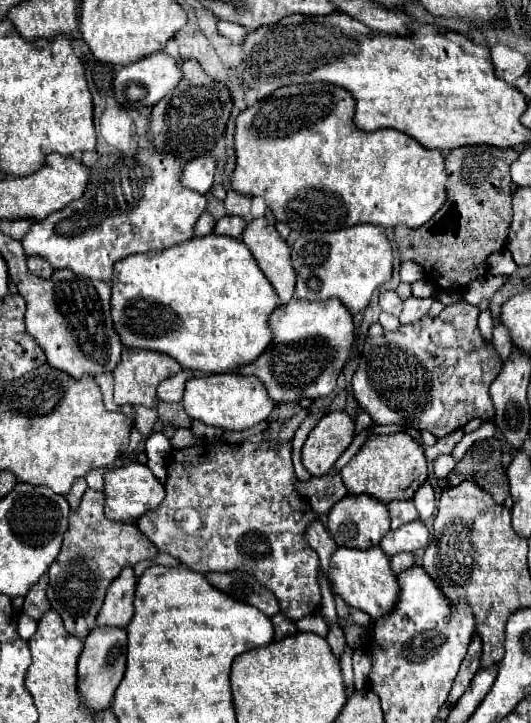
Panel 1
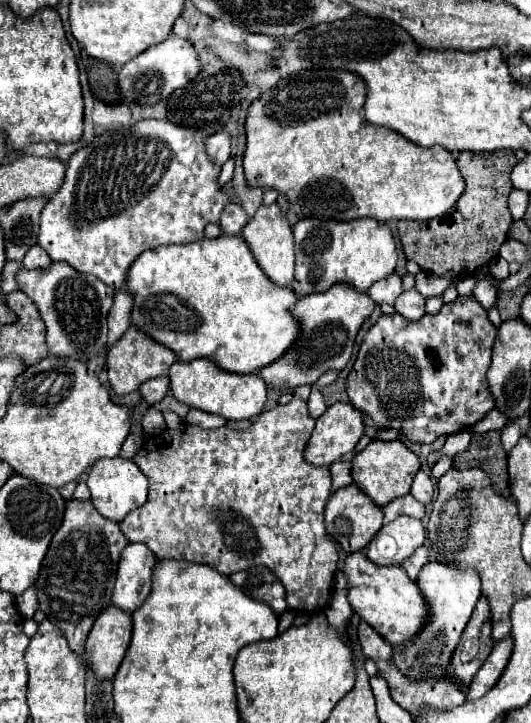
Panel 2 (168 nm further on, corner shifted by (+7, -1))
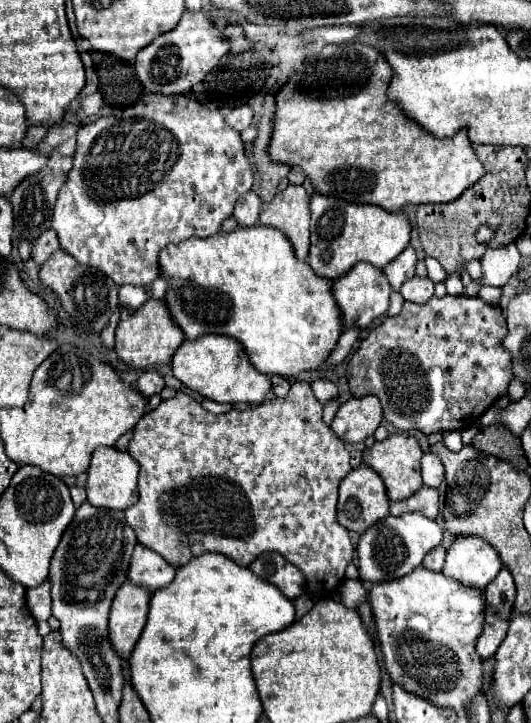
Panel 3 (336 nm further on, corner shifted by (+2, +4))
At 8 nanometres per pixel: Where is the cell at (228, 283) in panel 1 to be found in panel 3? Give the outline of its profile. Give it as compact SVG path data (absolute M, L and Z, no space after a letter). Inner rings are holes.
M269 226L237 228L233 232L217 232L207 238L187 238L181 244L169 244L159 256L161 278L167 280L163 302L171 318L183 330L187 340L203 334L223 334L235 338L249 362L263 374L293 376L313 370L325 362L339 340L339 310L331 296L331 282L313 274L307 262L295 258L285 234Z

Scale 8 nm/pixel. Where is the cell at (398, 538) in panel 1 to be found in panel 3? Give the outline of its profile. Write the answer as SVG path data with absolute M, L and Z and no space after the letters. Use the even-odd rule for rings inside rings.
M407 512L401 516L387 516L385 520L379 520L359 538L357 544L361 580L373 584L409 574L413 568L421 564L423 556L431 548L441 544L441 538L443 538L443 528L435 520L423 516L421 512Z

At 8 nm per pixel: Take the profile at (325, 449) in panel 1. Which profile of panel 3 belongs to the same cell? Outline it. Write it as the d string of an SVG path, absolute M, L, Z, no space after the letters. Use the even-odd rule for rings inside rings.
M363 396L363 398L349 398L341 408L337 410L331 430L335 436L347 444L363 442L365 438L373 436L383 420L381 404L375 396Z

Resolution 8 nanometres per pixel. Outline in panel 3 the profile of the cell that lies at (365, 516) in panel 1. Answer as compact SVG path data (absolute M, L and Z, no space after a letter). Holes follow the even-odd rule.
M361 464L359 468L353 468L343 482L339 484L339 504L337 504L337 522L347 528L349 532L363 534L367 528L371 528L375 522L385 518L389 514L389 498L383 486L383 480L377 472L373 472L369 466Z

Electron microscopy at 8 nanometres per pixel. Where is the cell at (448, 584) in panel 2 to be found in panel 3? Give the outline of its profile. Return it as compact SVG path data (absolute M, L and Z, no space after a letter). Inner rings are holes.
M459 536L447 550L441 574L465 586L485 590L501 568L499 554L493 552L485 540L479 540L477 536Z

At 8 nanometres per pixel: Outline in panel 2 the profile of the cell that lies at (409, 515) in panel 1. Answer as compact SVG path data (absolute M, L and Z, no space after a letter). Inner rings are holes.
M412 495L398 497L398 499L390 501L382 509L384 509L384 523L390 523L390 521L394 521L400 515L408 515L408 517L414 517L414 519L422 519L424 513L426 513L426 507L420 505Z

